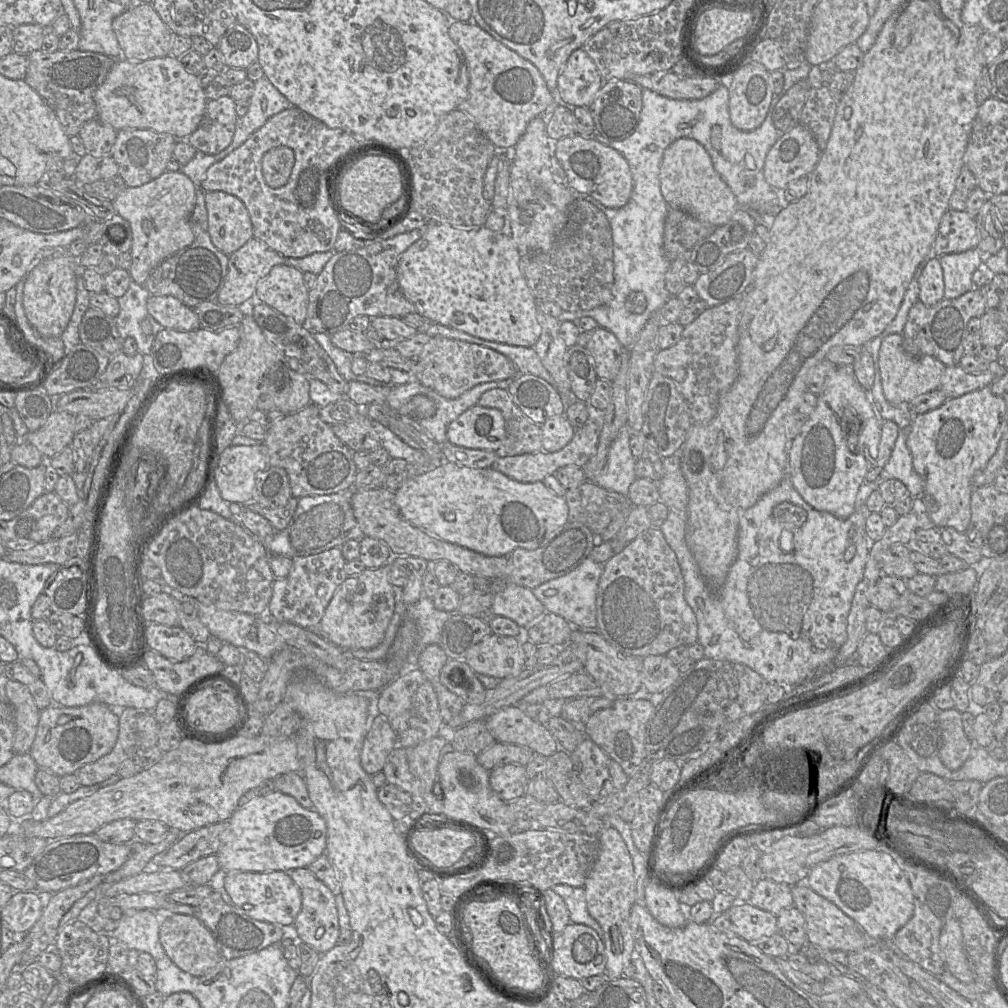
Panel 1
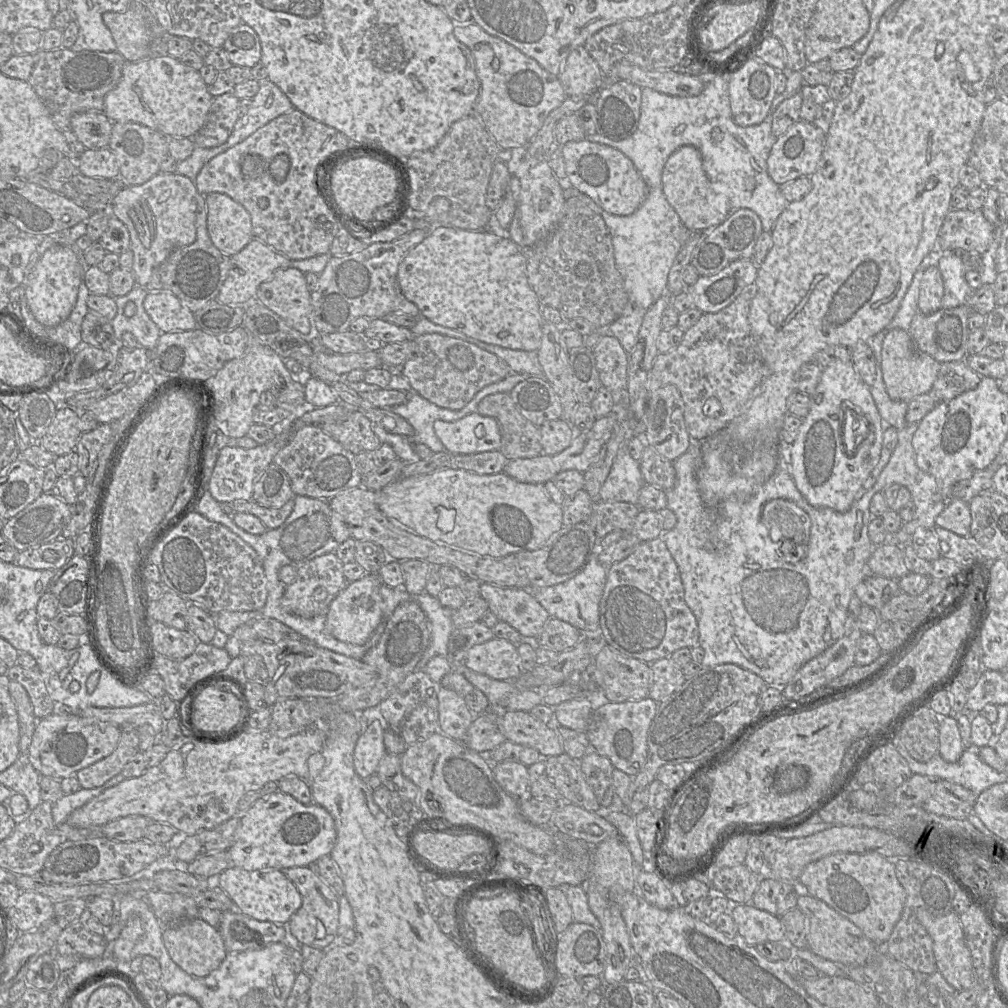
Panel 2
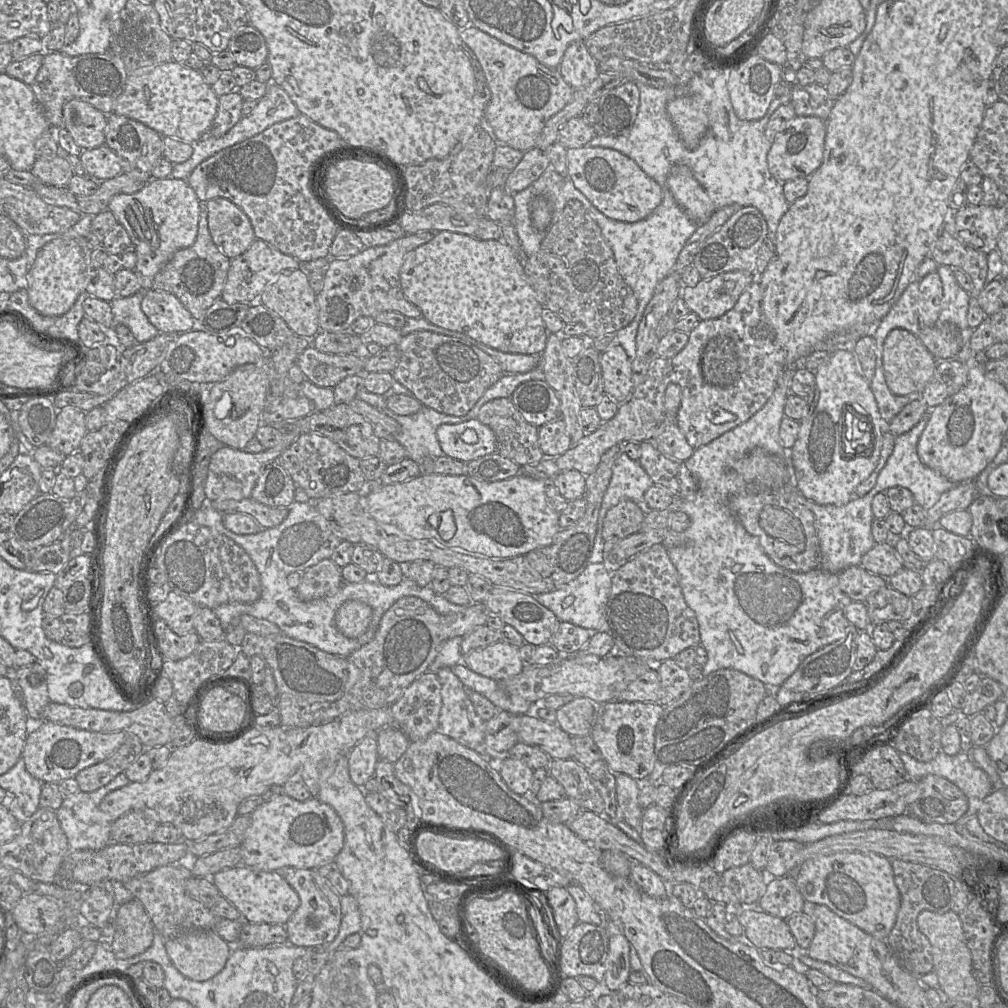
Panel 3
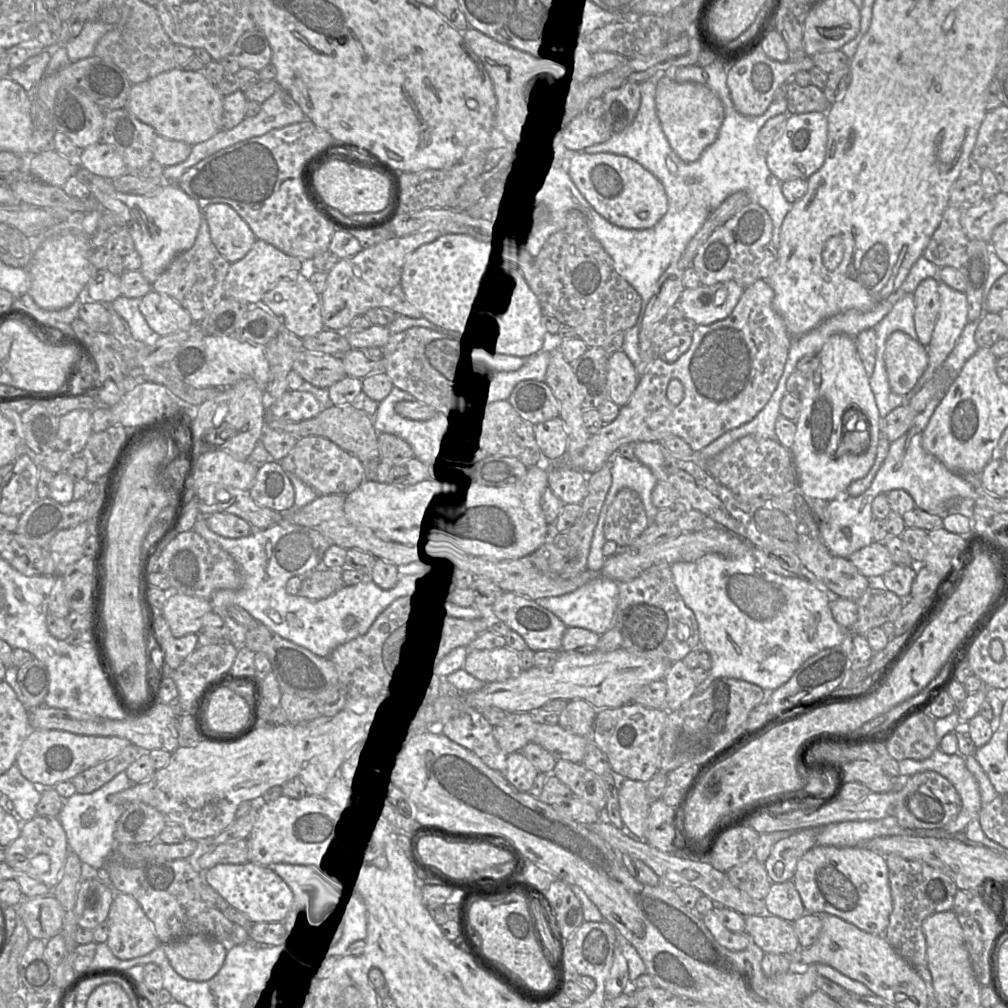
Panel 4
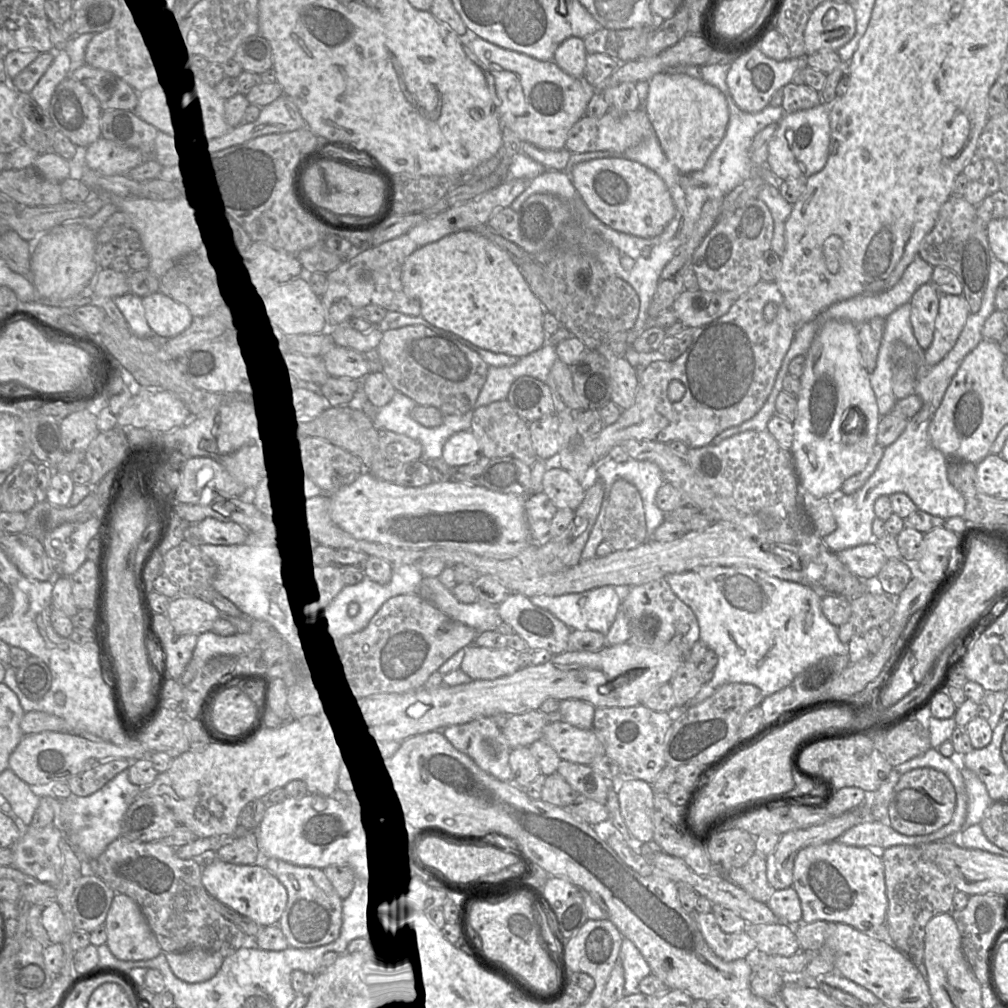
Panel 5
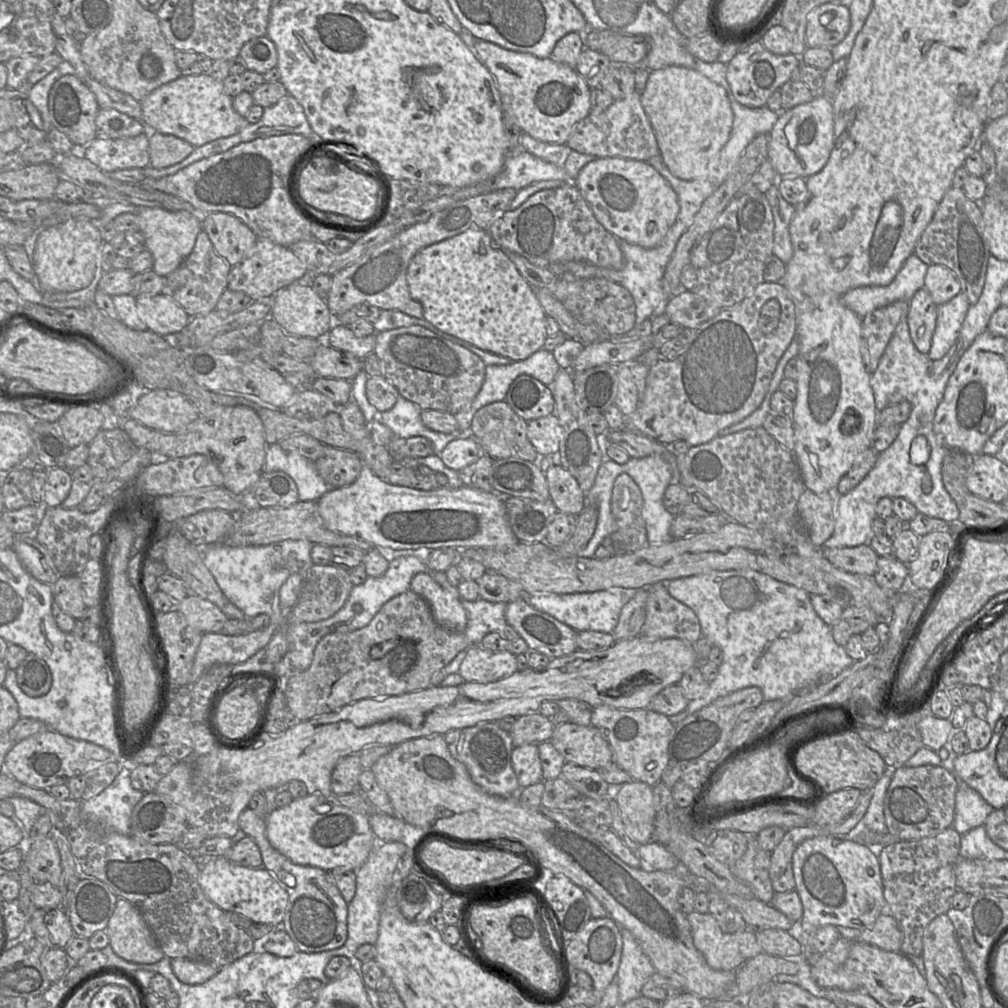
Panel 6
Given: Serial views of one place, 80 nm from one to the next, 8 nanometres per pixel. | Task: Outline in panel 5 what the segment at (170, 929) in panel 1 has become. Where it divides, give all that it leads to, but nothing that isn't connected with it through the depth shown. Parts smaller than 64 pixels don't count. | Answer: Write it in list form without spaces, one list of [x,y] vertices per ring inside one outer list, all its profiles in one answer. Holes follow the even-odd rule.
[[[201,948],[169,952],[165,955],[173,974],[186,983],[211,979],[218,972],[225,958],[218,952]]]

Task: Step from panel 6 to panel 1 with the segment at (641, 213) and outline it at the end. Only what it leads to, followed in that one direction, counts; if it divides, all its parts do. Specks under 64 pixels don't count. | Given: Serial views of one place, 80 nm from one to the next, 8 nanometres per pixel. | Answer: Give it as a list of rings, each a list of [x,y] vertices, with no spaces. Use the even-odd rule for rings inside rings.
[[[580,135],[555,142],[555,156],[567,175],[567,185],[580,195],[590,195],[603,206],[620,209],[630,200],[633,179],[626,159],[615,149]]]

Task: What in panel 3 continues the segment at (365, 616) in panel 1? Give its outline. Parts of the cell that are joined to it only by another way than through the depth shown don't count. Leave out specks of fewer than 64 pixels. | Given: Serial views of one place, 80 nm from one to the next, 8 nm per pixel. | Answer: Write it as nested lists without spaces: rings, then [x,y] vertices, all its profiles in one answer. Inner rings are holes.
[[[349,600],[336,611],[334,622],[337,629],[347,638],[357,638],[369,628],[372,619],[372,609],[369,605]]]

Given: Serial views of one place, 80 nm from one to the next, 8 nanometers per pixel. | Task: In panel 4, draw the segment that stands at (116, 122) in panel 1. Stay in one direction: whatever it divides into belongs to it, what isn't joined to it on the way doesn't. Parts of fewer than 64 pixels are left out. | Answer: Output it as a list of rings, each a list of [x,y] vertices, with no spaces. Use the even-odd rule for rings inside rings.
[[[176,67],[132,85],[124,109],[154,128],[157,135],[193,146],[222,130],[223,101],[224,97],[203,72]]]

